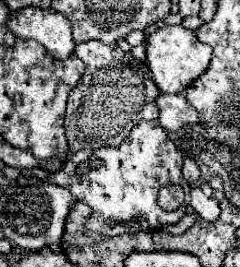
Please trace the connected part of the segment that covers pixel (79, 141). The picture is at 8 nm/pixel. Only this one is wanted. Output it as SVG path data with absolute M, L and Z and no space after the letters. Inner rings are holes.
M89 40L75 46L75 54L83 60L85 72L79 84L71 90L65 112L65 136L69 150L63 156L49 160L35 160L35 164L47 172L59 172L65 160L79 150L97 150L105 146L119 146L129 132L143 120L157 120L159 108L155 104L159 88L151 78L149 68L135 60L131 52L123 52L119 46L107 46L97 40Z

